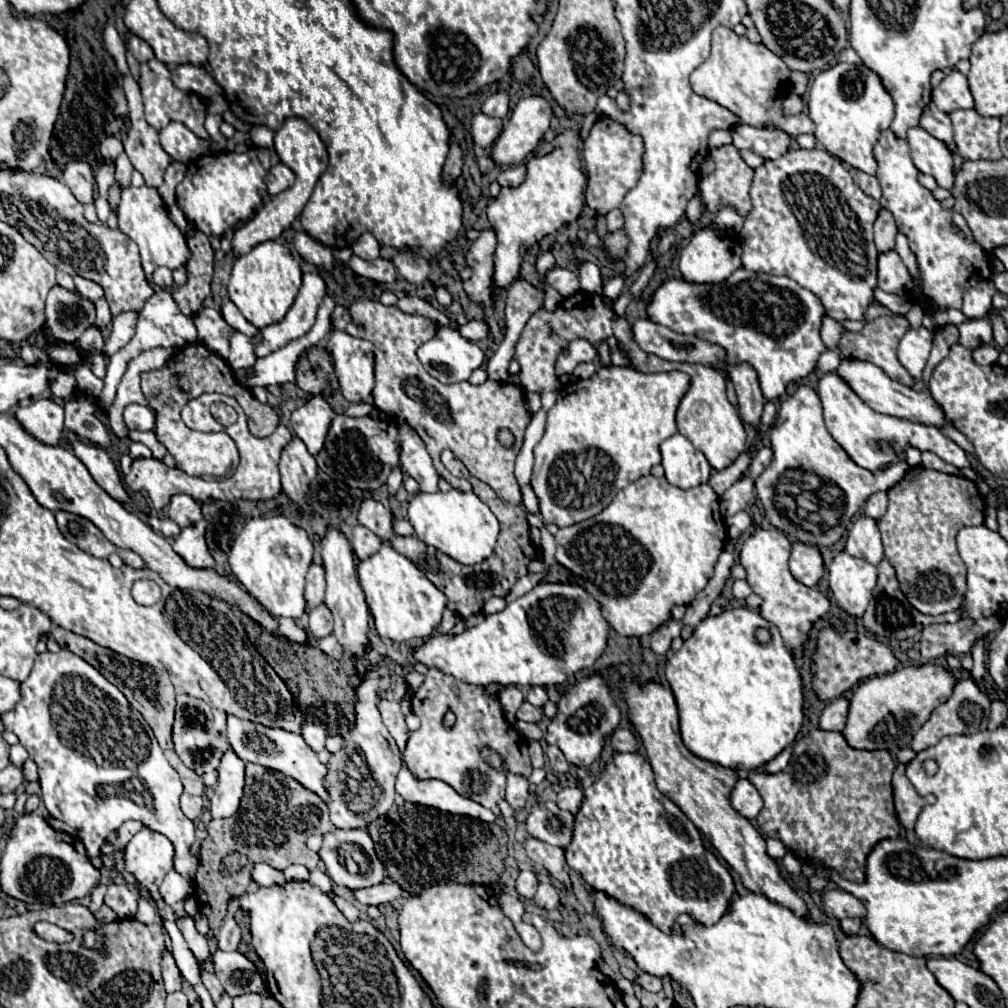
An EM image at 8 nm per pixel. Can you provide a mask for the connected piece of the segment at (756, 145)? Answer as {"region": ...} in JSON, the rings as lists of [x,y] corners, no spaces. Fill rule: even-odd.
{"region":[[[737,124],[733,130],[733,144],[739,148],[739,150],[751,150],[763,158],[781,158],[793,138],[787,134],[787,132],[767,132],[767,126],[765,128],[755,128],[755,126],[747,126],[747,124]]]}

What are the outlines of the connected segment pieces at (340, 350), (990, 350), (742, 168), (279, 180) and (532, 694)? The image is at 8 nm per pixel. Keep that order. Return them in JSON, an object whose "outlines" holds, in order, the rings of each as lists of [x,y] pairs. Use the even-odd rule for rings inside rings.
{"outlines":[[[[333,330],[325,346],[333,356],[335,372],[345,400],[367,402],[375,384],[375,346],[369,340],[353,338],[343,330]]],[[[979,346],[973,350],[971,356],[973,356],[973,362],[977,364],[995,364],[999,350],[995,346]]],[[[729,144],[729,146],[723,146],[719,150],[711,150],[711,158],[715,160],[715,170],[713,174],[709,176],[703,176],[701,182],[699,182],[699,198],[705,206],[705,210],[709,212],[719,212],[721,208],[725,206],[731,206],[735,208],[743,218],[751,212],[751,196],[749,196],[749,188],[751,188],[751,182],[753,182],[753,168],[749,168],[739,150]]],[[[277,164],[267,172],[265,184],[267,184],[269,194],[275,196],[275,194],[279,194],[279,192],[283,192],[295,184],[295,174],[285,164]]],[[[531,686],[527,692],[527,702],[531,702],[533,706],[541,708],[547,702],[547,692],[543,686]]]]}

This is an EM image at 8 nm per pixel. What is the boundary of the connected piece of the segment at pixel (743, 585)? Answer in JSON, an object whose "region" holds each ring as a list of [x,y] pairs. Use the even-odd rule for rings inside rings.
{"region":[[[735,580],[732,586],[732,594],[737,599],[745,599],[750,594],[752,594],[753,591],[751,590],[751,587],[747,584],[745,580]]]}

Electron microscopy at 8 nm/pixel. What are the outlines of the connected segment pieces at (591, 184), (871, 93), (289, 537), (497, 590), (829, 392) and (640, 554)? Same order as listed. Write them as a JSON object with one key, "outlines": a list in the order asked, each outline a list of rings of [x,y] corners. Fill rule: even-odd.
{"outlines":[[[[601,116],[595,122],[589,138],[585,140],[583,166],[587,172],[585,202],[591,210],[605,216],[613,208],[617,208],[627,190],[631,190],[637,184],[643,172],[643,140],[641,136],[631,134],[625,126],[613,122],[611,118]]],[[[839,62],[815,76],[809,90],[809,118],[815,122],[817,142],[845,164],[875,175],[877,162],[873,158],[873,144],[879,134],[889,128],[895,106],[891,94],[883,90],[879,76],[863,64]]],[[[285,516],[249,520],[235,538],[229,554],[233,576],[253,594],[273,616],[301,618],[305,614],[305,574],[313,560],[313,544],[307,532]]],[[[444,450],[441,454],[441,461],[444,466],[453,471],[453,474],[459,475],[467,479],[473,484],[473,492],[491,508],[491,512],[497,516],[499,524],[501,524],[501,536],[497,542],[497,552],[487,558],[481,564],[473,564],[473,566],[463,566],[455,560],[451,560],[447,554],[441,554],[439,550],[435,550],[433,546],[427,546],[425,542],[421,542],[417,536],[393,536],[389,540],[389,544],[403,554],[405,558],[409,558],[417,568],[423,570],[423,574],[449,598],[449,608],[455,610],[457,614],[461,614],[463,618],[469,618],[471,614],[479,614],[483,610],[483,604],[493,598],[493,596],[507,596],[511,586],[527,574],[527,564],[535,558],[537,550],[529,540],[529,524],[527,524],[527,512],[523,506],[513,506],[509,502],[503,502],[485,482],[473,478],[465,465],[458,460],[450,450]]],[[[825,374],[819,380],[819,390],[817,390],[821,402],[823,402],[823,412],[825,412],[825,424],[833,440],[847,452],[847,456],[861,468],[877,472],[885,468],[891,462],[897,462],[899,456],[903,456],[907,442],[913,444],[915,448],[935,452],[941,460],[961,468],[973,468],[969,462],[969,456],[961,450],[953,440],[945,438],[935,426],[919,426],[917,422],[907,422],[905,418],[895,418],[887,414],[877,414],[871,410],[847,384],[841,380],[837,374]]],[[[649,474],[619,490],[613,502],[595,518],[559,528],[555,540],[557,562],[583,580],[583,588],[601,604],[603,618],[609,626],[619,636],[641,638],[667,622],[673,606],[691,604],[695,594],[705,588],[727,540],[727,530],[719,510],[719,496],[709,484],[681,490],[671,486],[665,478]]]]}

